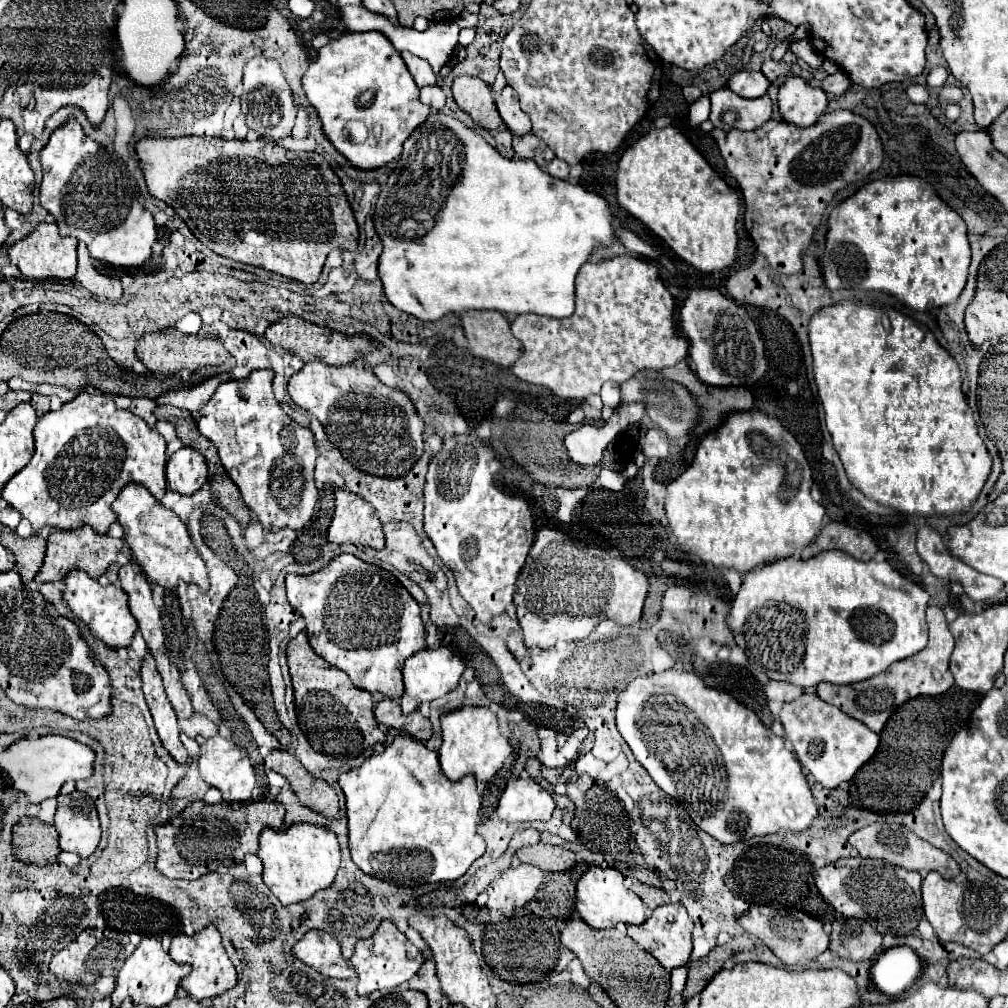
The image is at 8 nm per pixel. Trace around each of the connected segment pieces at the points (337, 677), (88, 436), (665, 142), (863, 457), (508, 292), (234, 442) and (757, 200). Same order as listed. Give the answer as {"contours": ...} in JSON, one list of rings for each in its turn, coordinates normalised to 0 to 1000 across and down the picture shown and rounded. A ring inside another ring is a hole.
{"contours":[[[[303,627],[287,637],[285,657],[291,673],[297,720],[314,746],[330,752],[350,752],[374,736],[382,736],[382,726],[376,724],[376,718],[370,710],[368,688],[354,685],[342,667],[318,655],[318,651],[309,645]]],[[[80,389],[74,397],[64,399],[61,407],[47,409],[43,415],[39,415],[33,427],[33,435],[35,435],[35,450],[31,458],[5,480],[3,494],[13,504],[17,504],[35,526],[43,522],[59,526],[74,526],[80,520],[88,520],[98,530],[104,530],[106,524],[116,516],[116,512],[110,506],[110,498],[116,494],[116,490],[124,480],[128,478],[140,480],[156,496],[160,496],[166,484],[164,437],[152,425],[148,425],[138,413],[130,411],[128,407],[116,405],[104,393],[92,395]]],[[[670,125],[646,127],[624,147],[620,147],[618,155],[614,157],[610,185],[614,202],[640,224],[644,224],[654,236],[658,236],[662,244],[688,266],[695,270],[709,270],[727,264],[731,254],[731,214],[735,198],[731,190],[713,177],[713,173]]],[[[832,300],[824,306],[816,306],[813,310],[807,312],[805,321],[803,321],[803,337],[805,337],[805,349],[807,349],[807,371],[809,371],[809,379],[813,385],[813,395],[816,399],[818,405],[818,417],[820,417],[820,425],[826,433],[826,440],[828,446],[838,462],[838,468],[844,476],[844,480],[854,486],[860,494],[876,500],[876,502],[884,502],[886,506],[900,510],[900,512],[955,512],[963,506],[963,502],[967,500],[967,496],[971,494],[981,470],[983,470],[983,462],[985,462],[985,452],[981,450],[977,438],[971,433],[967,415],[963,405],[959,403],[957,391],[953,387],[953,369],[949,359],[941,353],[939,347],[936,347],[928,333],[924,331],[922,325],[910,321],[906,315],[896,313],[892,310],[886,308],[886,319],[884,319],[884,327],[880,329],[876,323],[876,308],[872,308],[866,302],[860,300]]],[[[428,111],[426,117],[412,127],[412,131],[402,139],[398,157],[390,171],[386,173],[384,183],[378,187],[374,202],[372,202],[372,228],[380,240],[380,252],[376,256],[376,276],[380,280],[384,298],[418,317],[436,317],[443,310],[459,310],[459,308],[495,308],[501,312],[519,312],[519,310],[531,310],[551,315],[564,315],[570,310],[570,274],[574,266],[584,260],[586,252],[594,246],[608,244],[610,238],[614,238],[610,226],[608,226],[608,212],[604,208],[604,202],[598,194],[592,190],[584,190],[576,187],[574,183],[568,183],[564,179],[555,179],[545,175],[541,169],[537,169],[529,159],[515,159],[515,157],[499,157],[479,135],[475,135],[469,127],[461,125],[449,115],[441,115],[438,111]]],[[[265,365],[249,369],[243,377],[219,379],[213,391],[209,393],[209,397],[195,409],[195,423],[197,423],[197,429],[215,442],[223,468],[235,480],[243,500],[247,502],[247,506],[253,508],[257,518],[265,526],[277,526],[281,522],[297,526],[309,516],[311,502],[316,494],[316,488],[311,480],[314,444],[313,444],[309,427],[293,421],[281,409],[281,405],[271,393],[269,379],[271,379],[271,369]]],[[[826,109],[818,111],[807,125],[793,127],[787,123],[777,123],[777,127],[771,123],[765,139],[765,127],[763,121],[751,129],[735,131],[735,129],[707,129],[707,135],[711,139],[713,151],[721,161],[721,169],[731,179],[737,190],[739,198],[739,226],[743,234],[747,236],[751,250],[761,256],[763,264],[775,272],[791,272],[797,268],[797,250],[803,246],[814,216],[820,208],[820,204],[826,200],[828,192],[836,187],[858,179],[866,169],[870,169],[876,161],[876,145],[872,139],[872,133],[868,125],[858,119],[852,113],[846,113],[842,109]]]]}

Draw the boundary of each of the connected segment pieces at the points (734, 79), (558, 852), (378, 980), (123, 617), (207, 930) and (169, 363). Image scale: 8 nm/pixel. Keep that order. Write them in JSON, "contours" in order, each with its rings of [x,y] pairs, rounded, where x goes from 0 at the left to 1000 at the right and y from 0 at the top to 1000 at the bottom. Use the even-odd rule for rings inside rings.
{"contours":[[[[735,69],[725,75],[723,87],[737,97],[753,97],[759,95],[763,87],[763,79],[751,69]]],[[[531,837],[531,839],[521,839],[513,843],[513,851],[521,857],[529,857],[537,863],[553,865],[553,863],[563,863],[570,857],[570,847],[563,841],[557,839],[547,839],[547,837]],[[566,855],[566,859],[563,859]]],[[[380,913],[368,931],[354,935],[352,944],[348,948],[348,958],[354,962],[354,968],[356,968],[354,984],[358,988],[364,988],[370,982],[396,978],[396,976],[404,974],[406,970],[410,970],[420,954],[422,954],[420,944],[416,940],[412,940],[406,935],[406,931],[400,925],[396,925],[388,913]]],[[[70,565],[64,571],[63,595],[66,597],[70,607],[78,615],[82,615],[108,641],[128,641],[130,639],[132,627],[136,625],[136,617],[128,607],[126,589],[118,581],[100,581],[96,575],[88,573],[88,569],[80,565]]],[[[205,917],[199,925],[191,927],[191,929],[174,927],[170,931],[168,944],[170,944],[174,954],[188,954],[188,956],[191,956],[191,964],[182,970],[180,978],[193,992],[203,992],[207,988],[217,988],[217,986],[221,986],[223,982],[227,982],[227,980],[231,980],[235,976],[233,958],[231,958],[229,950],[225,948],[223,940],[219,937],[219,929],[217,929],[217,925],[215,925],[215,921],[211,917]]],[[[164,325],[164,327],[144,331],[136,339],[134,349],[136,349],[136,355],[146,363],[146,367],[162,371],[162,373],[176,371],[182,365],[186,365],[188,369],[193,369],[199,363],[221,361],[227,355],[227,349],[221,343],[219,335],[197,335],[197,333],[191,333],[191,331],[182,331],[176,325]]]]}

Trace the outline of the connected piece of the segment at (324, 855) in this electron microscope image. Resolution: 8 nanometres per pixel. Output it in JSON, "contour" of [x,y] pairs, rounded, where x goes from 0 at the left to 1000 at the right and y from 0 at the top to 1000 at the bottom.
{"contour":[[[291,817],[285,823],[263,821],[257,829],[257,851],[261,853],[261,873],[281,899],[309,891],[316,881],[324,881],[336,863],[336,835],[330,823],[313,817]]]}

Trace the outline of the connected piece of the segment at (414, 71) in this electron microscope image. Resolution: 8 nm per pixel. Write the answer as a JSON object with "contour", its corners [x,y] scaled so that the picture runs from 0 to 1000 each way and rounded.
{"contour":[[[398,52],[398,58],[402,60],[402,63],[404,63],[404,67],[406,67],[408,75],[410,75],[410,79],[414,81],[416,87],[432,83],[432,75],[430,75],[430,69],[428,69],[428,65],[426,65],[424,60],[418,60],[416,56],[410,56],[406,52]]]}

